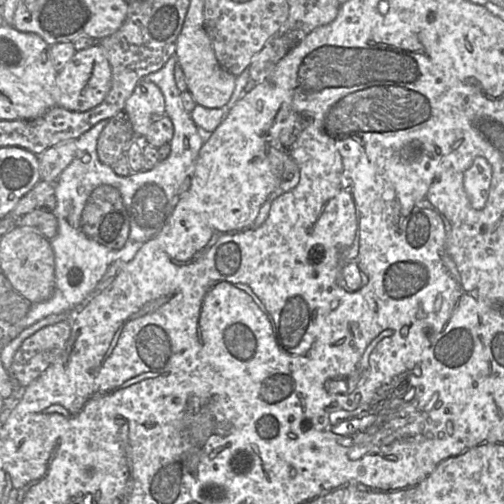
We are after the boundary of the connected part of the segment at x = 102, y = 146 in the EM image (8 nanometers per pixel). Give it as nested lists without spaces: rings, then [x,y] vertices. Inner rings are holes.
[[[124,111],[108,119],[100,133],[96,145],[97,156],[101,163],[111,166],[121,155],[126,154],[129,144],[135,140],[131,123]]]

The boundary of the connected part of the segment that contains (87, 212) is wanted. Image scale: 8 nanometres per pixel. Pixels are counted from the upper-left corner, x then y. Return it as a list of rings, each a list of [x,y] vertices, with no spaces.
[[[101,185],[89,196],[81,217],[83,233],[111,250],[120,250],[129,240],[130,219],[117,188]]]

